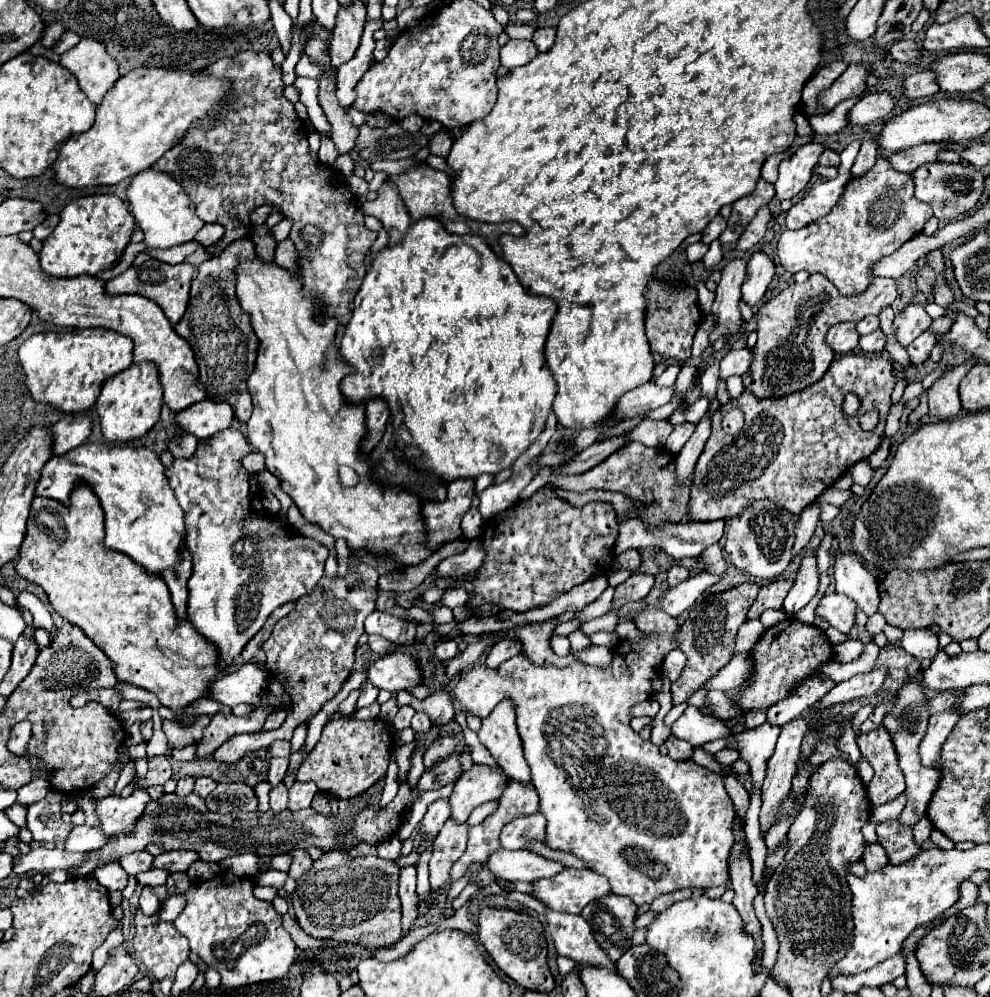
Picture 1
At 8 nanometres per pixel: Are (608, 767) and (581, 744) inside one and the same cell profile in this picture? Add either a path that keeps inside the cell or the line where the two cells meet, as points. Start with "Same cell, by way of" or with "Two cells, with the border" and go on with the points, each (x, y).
Same cell, by way of (592, 757)

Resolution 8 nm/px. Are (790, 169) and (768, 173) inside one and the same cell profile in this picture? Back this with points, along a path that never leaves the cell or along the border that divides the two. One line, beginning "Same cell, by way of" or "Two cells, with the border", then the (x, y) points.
Two cells, with the border (774, 183), (777, 181), (778, 178), (779, 164), (789, 159), (791, 155)

